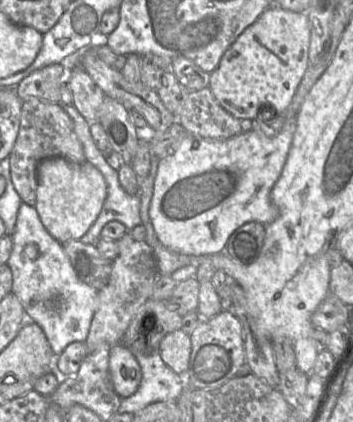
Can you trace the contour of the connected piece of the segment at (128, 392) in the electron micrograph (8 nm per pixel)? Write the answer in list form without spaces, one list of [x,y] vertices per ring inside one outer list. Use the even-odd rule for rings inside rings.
[[[116,343],[110,348],[109,373],[113,388],[121,398],[133,395],[142,379],[138,361],[123,343]]]

